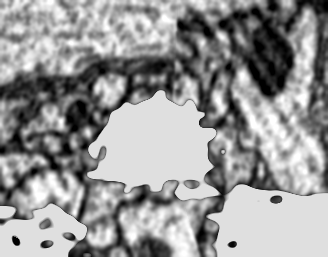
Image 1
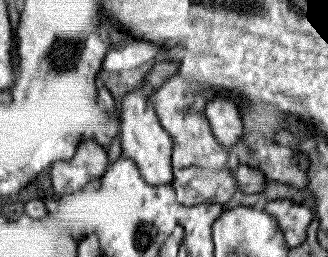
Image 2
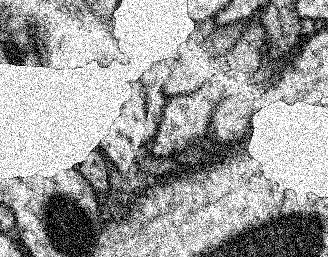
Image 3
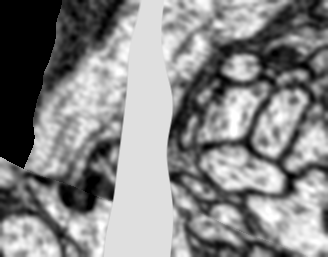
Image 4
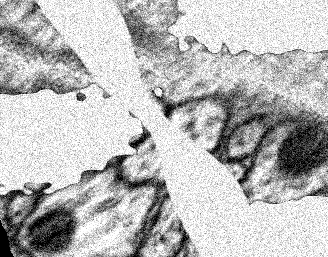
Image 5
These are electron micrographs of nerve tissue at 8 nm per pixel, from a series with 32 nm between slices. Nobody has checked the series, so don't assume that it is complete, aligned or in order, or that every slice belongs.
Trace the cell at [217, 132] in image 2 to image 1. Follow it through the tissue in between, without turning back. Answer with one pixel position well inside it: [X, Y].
[107, 91]

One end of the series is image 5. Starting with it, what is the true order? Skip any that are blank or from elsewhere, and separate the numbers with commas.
5, 3, 4, 1, 2

